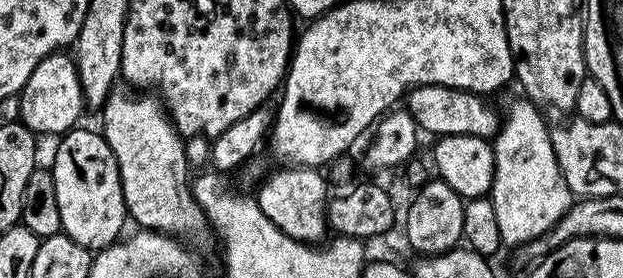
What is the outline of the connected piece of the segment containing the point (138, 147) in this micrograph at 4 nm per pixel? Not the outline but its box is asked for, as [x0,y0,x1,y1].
[101,91,213,244]

